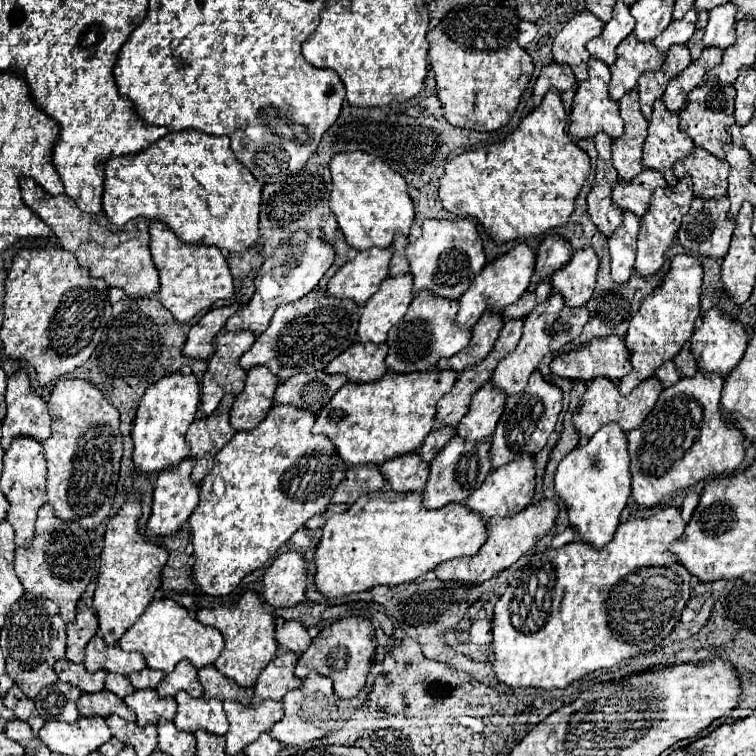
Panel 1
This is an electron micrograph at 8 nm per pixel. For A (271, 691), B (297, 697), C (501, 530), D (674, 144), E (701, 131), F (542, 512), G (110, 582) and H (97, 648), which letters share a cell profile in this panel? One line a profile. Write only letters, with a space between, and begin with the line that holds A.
A
B
C F
D
E
G
H

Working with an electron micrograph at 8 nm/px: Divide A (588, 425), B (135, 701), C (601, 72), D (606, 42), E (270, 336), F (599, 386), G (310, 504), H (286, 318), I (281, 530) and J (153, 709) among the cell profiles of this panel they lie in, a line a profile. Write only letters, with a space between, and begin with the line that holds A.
A F
B J
C
D
E H
G I

